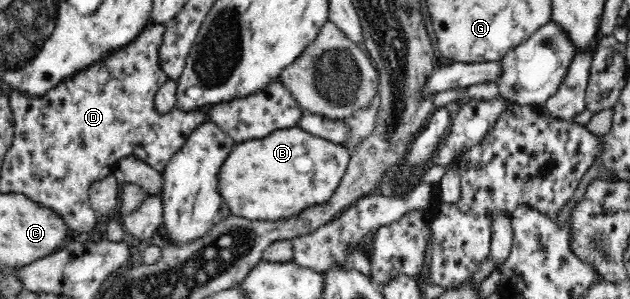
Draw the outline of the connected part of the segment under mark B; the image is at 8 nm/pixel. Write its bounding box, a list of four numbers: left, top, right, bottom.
[219,127,350,221]

